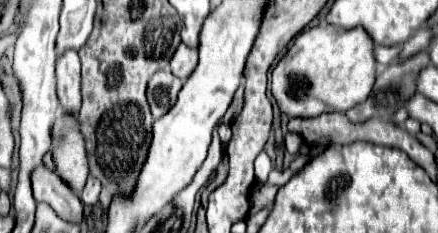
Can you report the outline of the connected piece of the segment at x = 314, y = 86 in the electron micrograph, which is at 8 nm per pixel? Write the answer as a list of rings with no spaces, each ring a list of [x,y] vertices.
[[[322,24],[300,32],[272,70],[272,96],[288,118],[314,118],[324,112],[346,112],[370,94],[376,80],[374,44],[362,28],[336,32]]]

